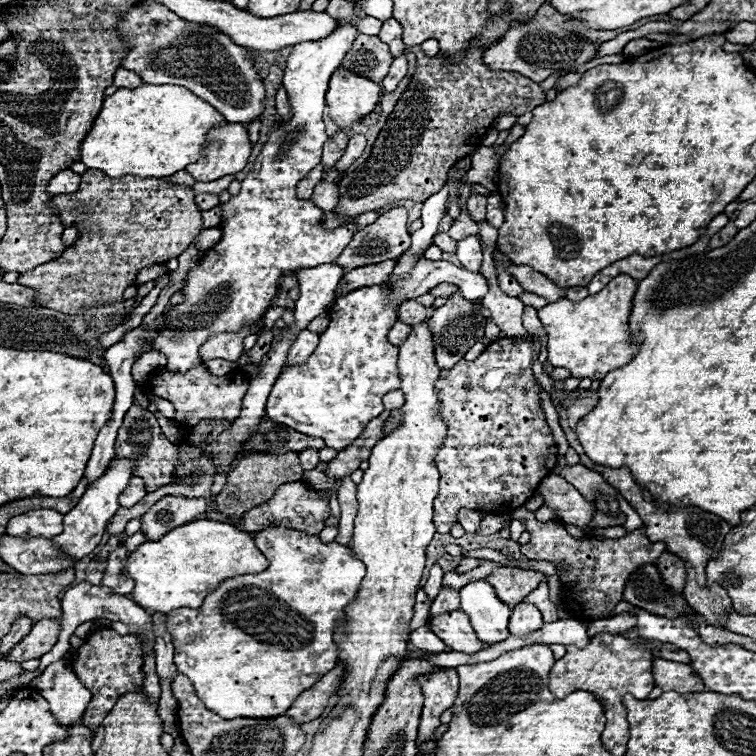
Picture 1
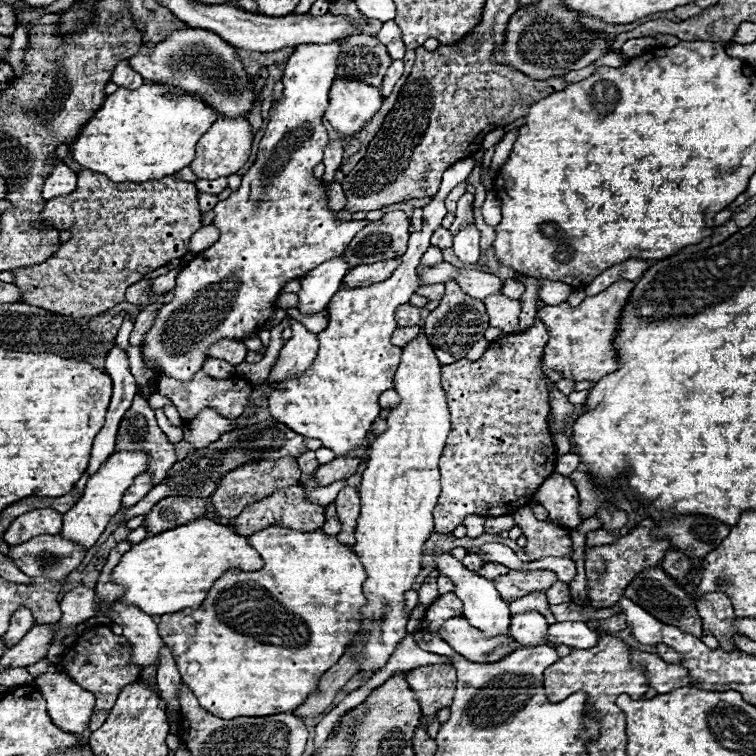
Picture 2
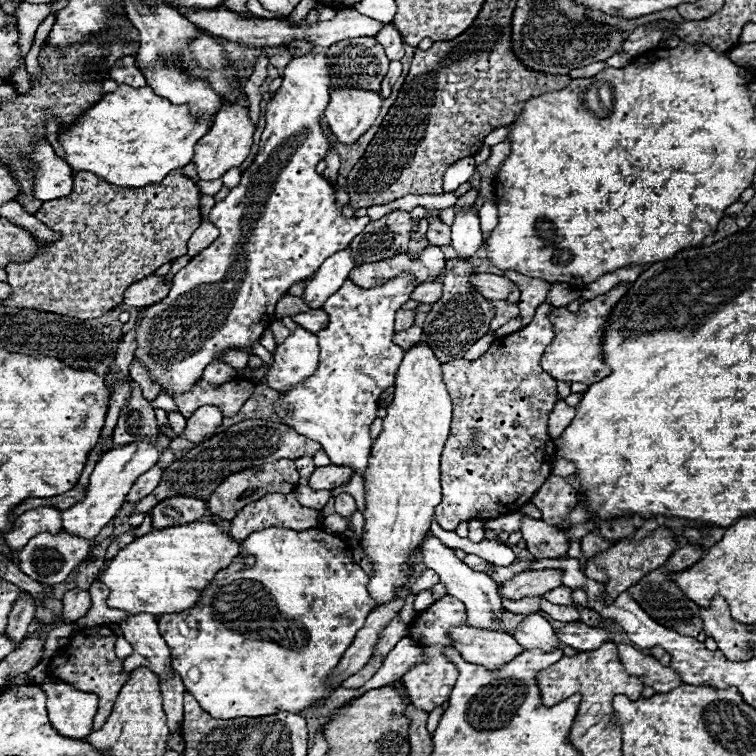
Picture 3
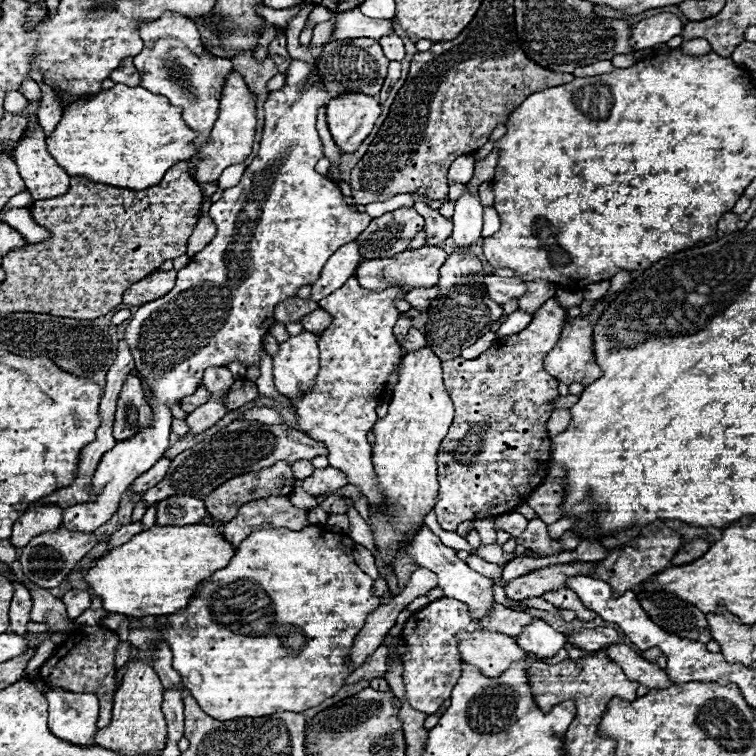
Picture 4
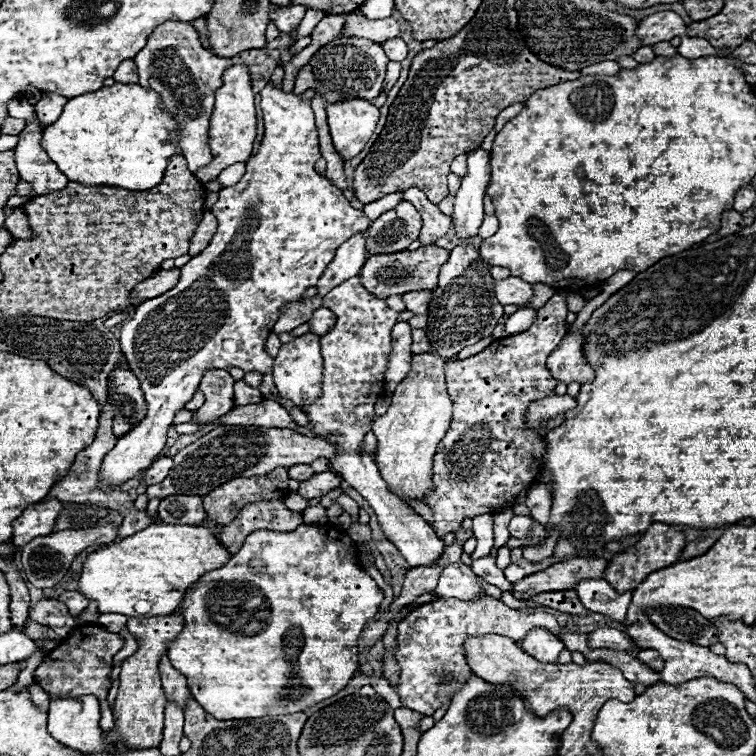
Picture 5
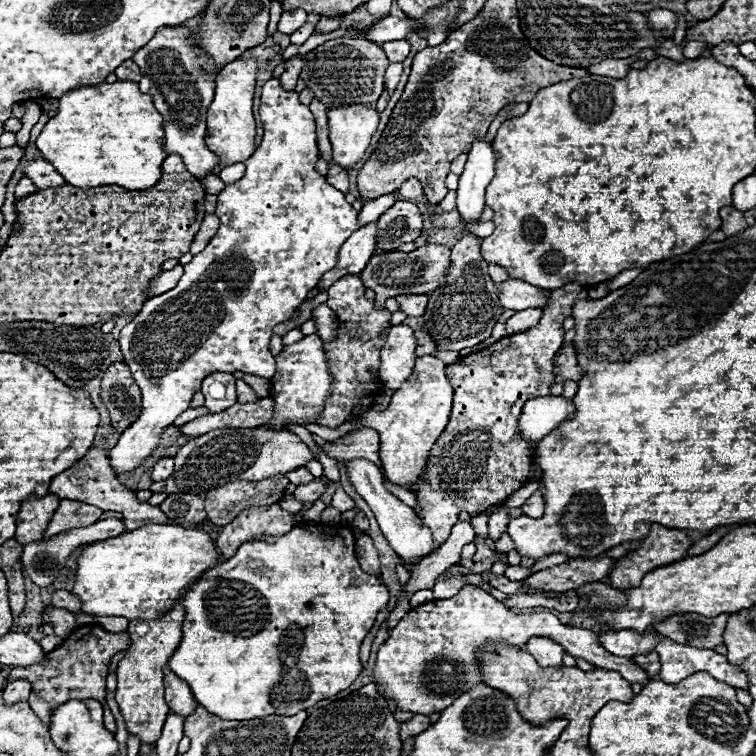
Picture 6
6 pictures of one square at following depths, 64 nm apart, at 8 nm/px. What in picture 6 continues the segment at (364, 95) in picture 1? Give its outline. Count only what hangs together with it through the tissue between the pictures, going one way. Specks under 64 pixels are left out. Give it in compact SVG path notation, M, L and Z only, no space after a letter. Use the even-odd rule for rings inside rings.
M346 106L328 110L328 126L330 126L330 142L332 142L332 158L344 170L352 170L356 162L360 162L370 146L370 138L378 126L378 112L372 106Z

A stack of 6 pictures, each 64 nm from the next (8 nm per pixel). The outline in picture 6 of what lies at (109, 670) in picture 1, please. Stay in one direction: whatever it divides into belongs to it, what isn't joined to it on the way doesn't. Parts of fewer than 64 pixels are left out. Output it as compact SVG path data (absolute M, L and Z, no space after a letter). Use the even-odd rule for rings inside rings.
M84 624L74 628L68 638L52 652L46 654L44 664L38 664L34 668L12 668L12 672L8 674L8 682L12 680L28 680L32 684L32 692L36 696L40 696L48 706L50 706L50 714L56 706L68 702L68 700L86 700L86 698L96 698L100 700L102 708L104 708L104 726L110 732L116 732L116 722L114 716L106 704L106 676L108 676L108 664L110 660L126 650L130 644L130 634L128 632L120 632L120 634L112 634L102 630L100 626L92 626L92 624Z

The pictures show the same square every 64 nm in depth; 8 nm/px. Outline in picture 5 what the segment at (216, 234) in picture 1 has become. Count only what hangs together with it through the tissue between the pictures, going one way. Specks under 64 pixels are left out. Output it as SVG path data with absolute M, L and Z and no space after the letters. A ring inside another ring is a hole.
M204 212L204 218L202 218L200 226L198 226L198 230L196 230L194 236L192 236L192 244L190 244L190 252L188 252L188 254L190 254L190 256L200 254L200 252L210 244L212 236L216 234L216 228L218 228L216 216L210 214L210 212Z

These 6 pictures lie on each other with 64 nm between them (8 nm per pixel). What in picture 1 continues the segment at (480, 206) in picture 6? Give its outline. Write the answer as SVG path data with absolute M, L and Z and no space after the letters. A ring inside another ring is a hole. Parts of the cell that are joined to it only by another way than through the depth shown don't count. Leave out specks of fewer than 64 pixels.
M466 236L466 238L458 240L458 244L456 244L456 256L458 256L458 260L460 260L468 270L480 272L482 248L480 248L478 236Z

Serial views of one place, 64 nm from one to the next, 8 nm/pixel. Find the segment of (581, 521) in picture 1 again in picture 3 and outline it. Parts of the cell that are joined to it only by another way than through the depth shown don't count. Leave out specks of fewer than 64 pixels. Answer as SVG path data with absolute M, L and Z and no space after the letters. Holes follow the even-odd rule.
M548 476L548 480L538 488L538 492L530 500L540 512L546 524L560 524L572 512L576 502L576 488L568 484L566 478Z

